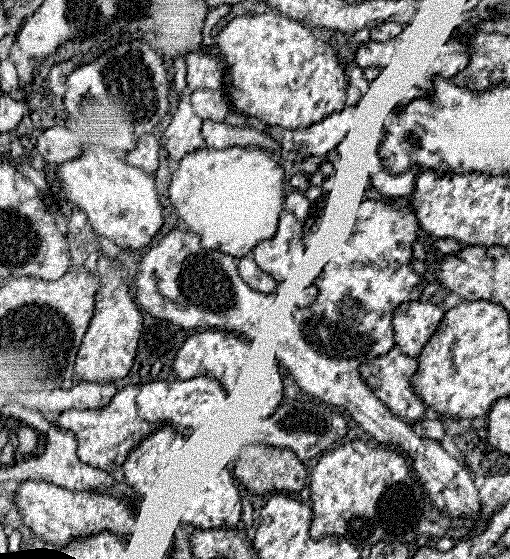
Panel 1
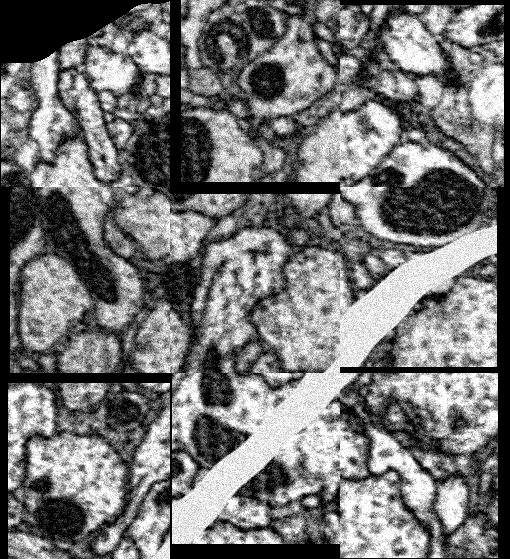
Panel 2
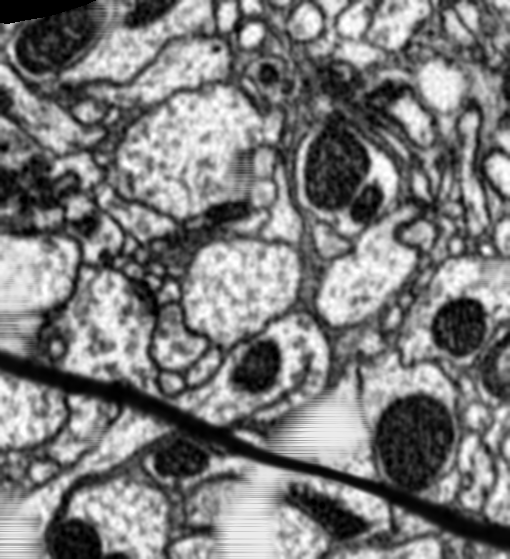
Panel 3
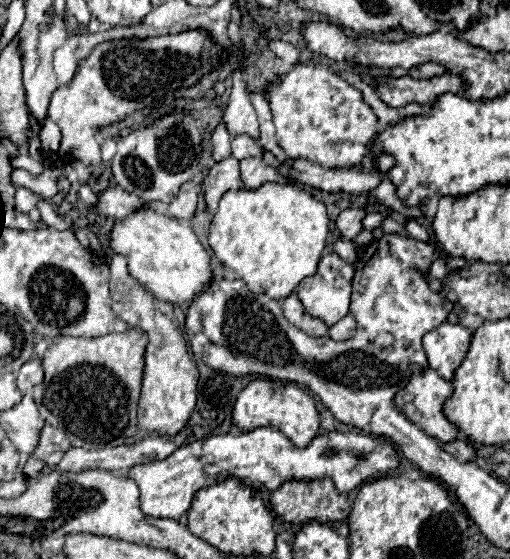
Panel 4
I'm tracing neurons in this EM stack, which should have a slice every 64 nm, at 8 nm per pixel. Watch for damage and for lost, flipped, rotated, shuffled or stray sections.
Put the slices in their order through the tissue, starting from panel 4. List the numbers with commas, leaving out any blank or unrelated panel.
4, 1, 3, 2

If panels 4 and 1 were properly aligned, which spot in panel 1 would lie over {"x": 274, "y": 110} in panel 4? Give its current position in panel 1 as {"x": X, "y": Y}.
{"x": 239, "y": 64}

